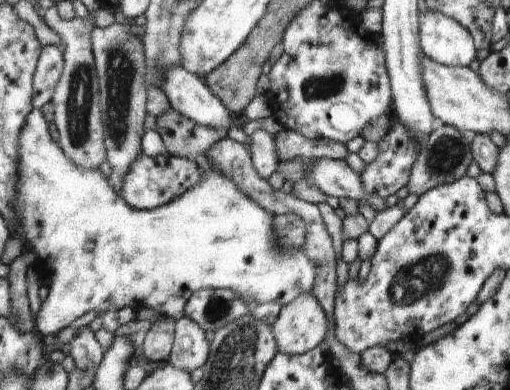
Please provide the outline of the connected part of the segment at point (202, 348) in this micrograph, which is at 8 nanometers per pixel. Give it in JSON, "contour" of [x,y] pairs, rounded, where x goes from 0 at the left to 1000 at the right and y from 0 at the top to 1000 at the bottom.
{"contour":[[[367,810],[345,821],[341,882],[327,928],[375,956],[410,926],[408,910],[408,874],[392,833]]]}

